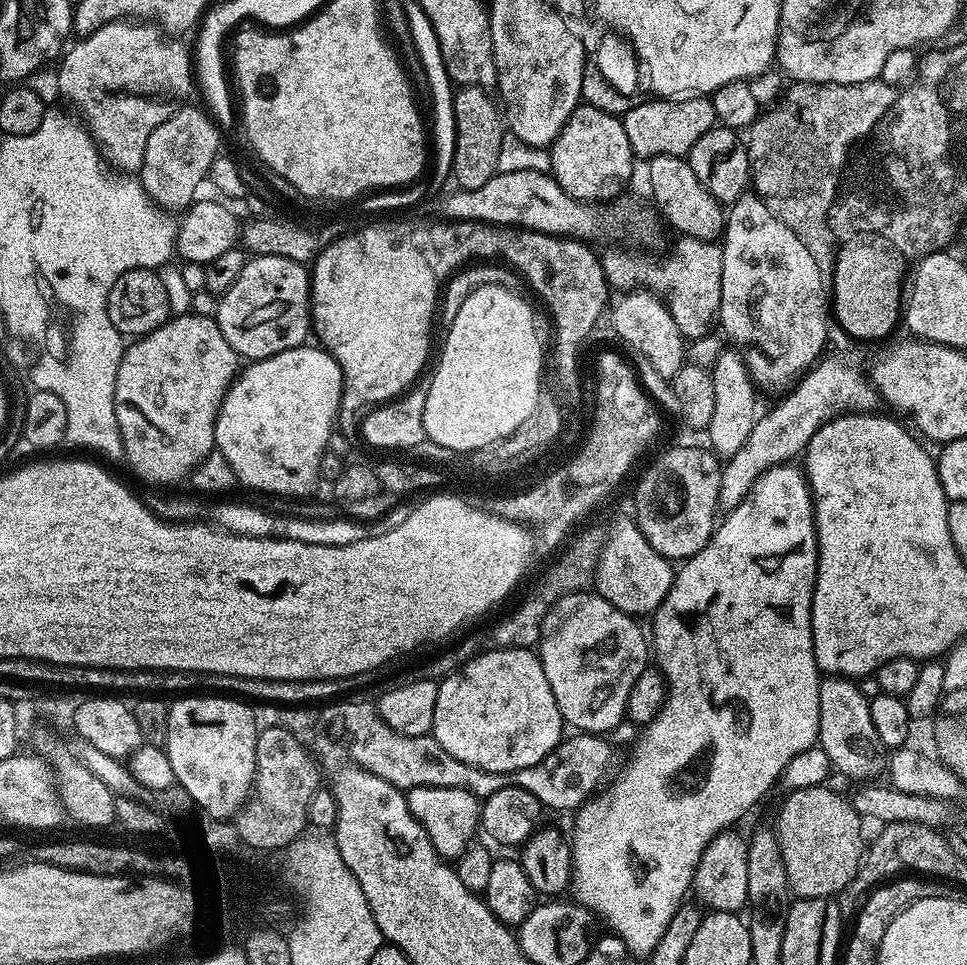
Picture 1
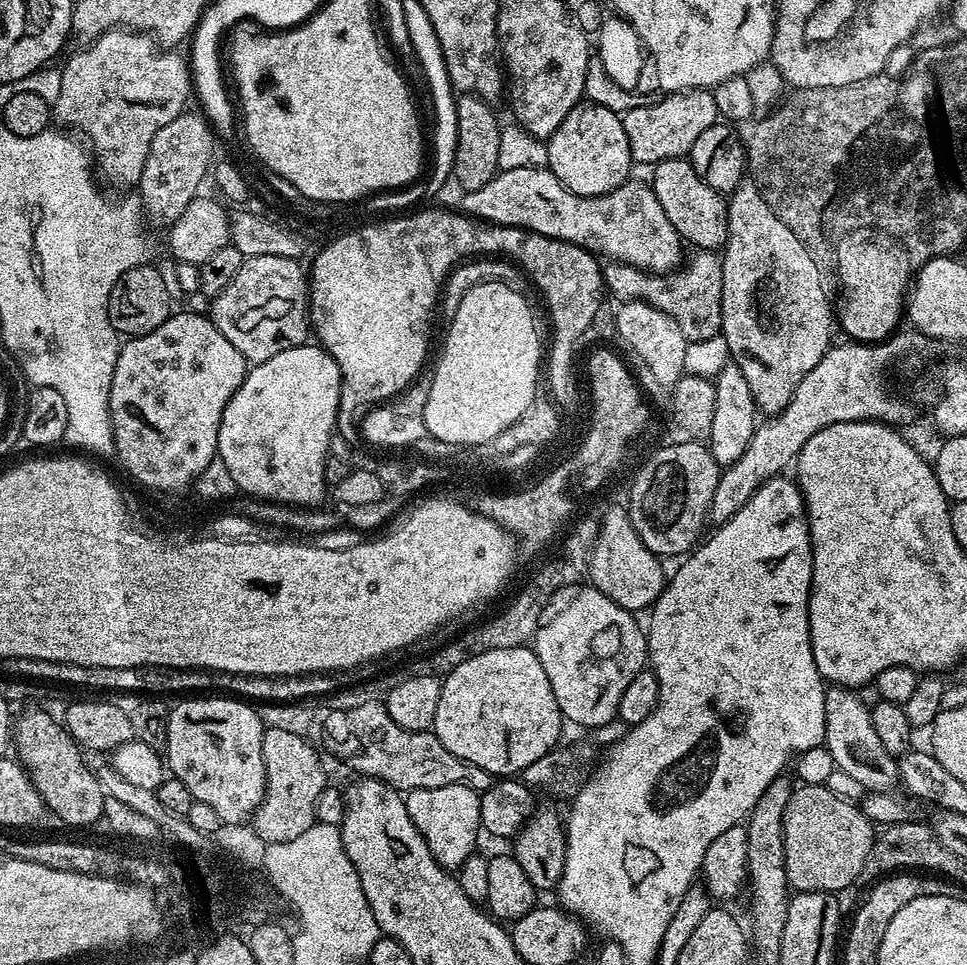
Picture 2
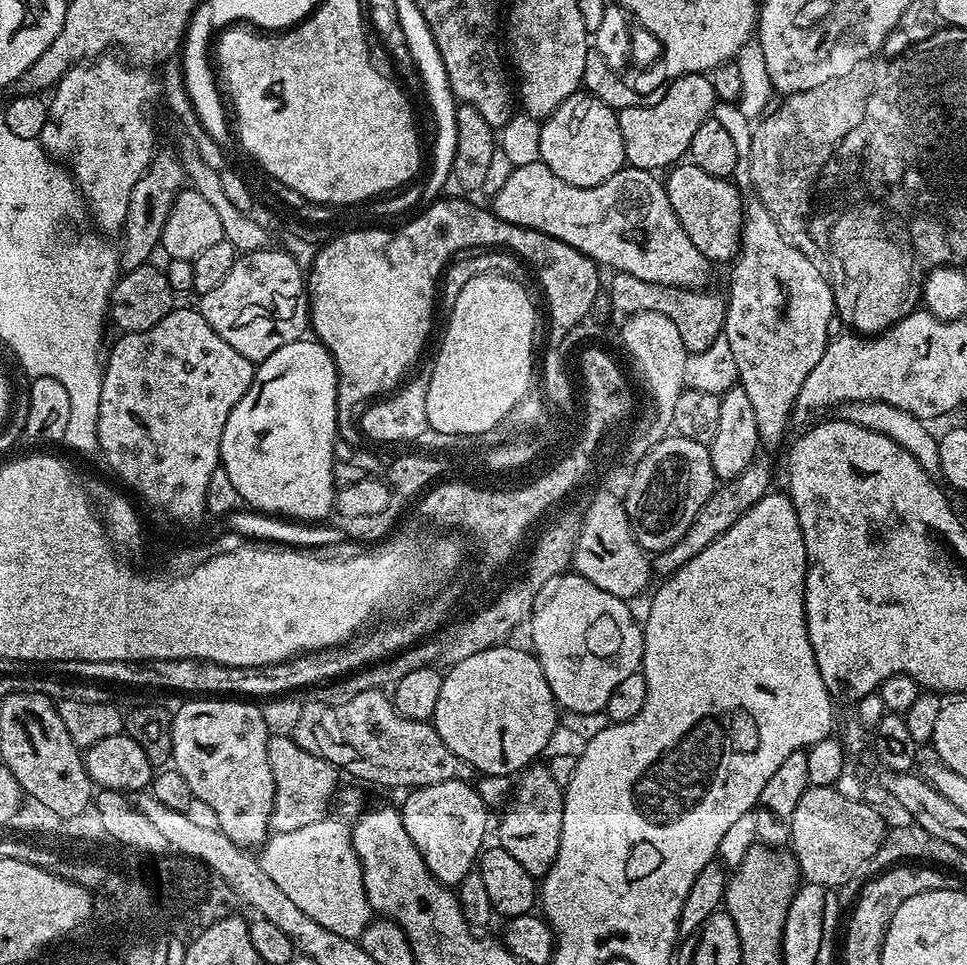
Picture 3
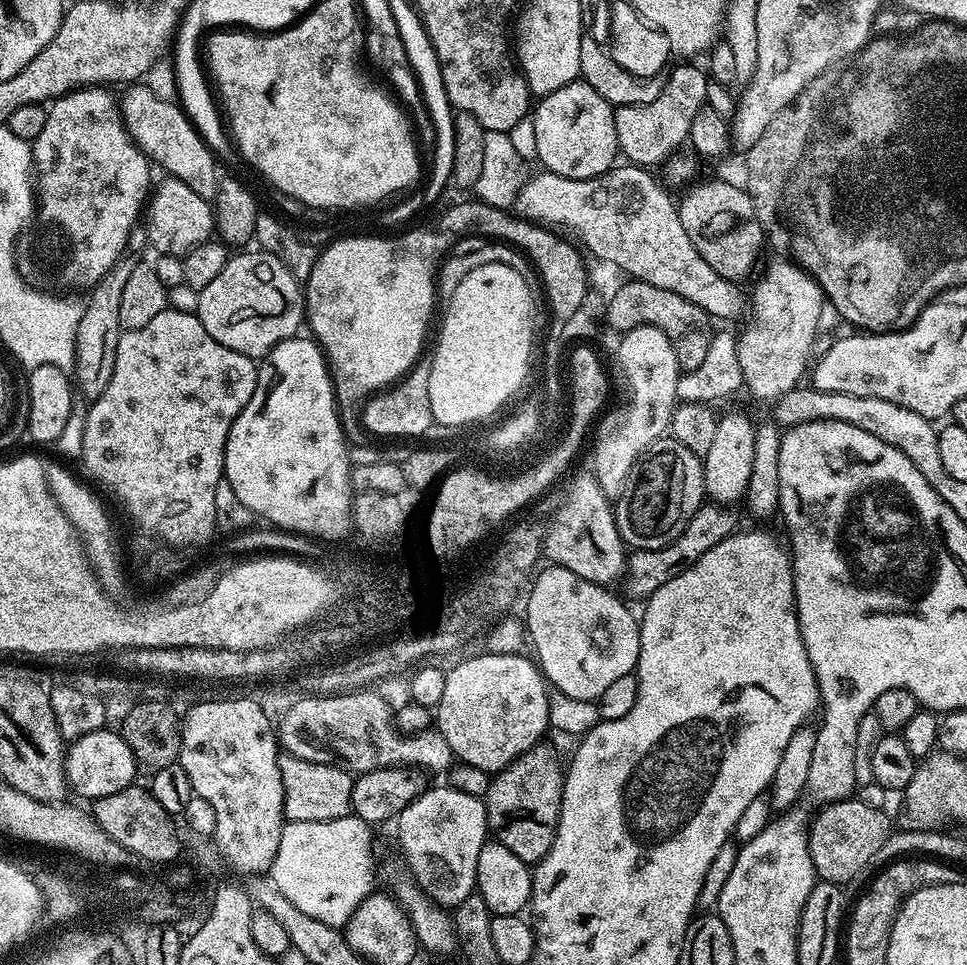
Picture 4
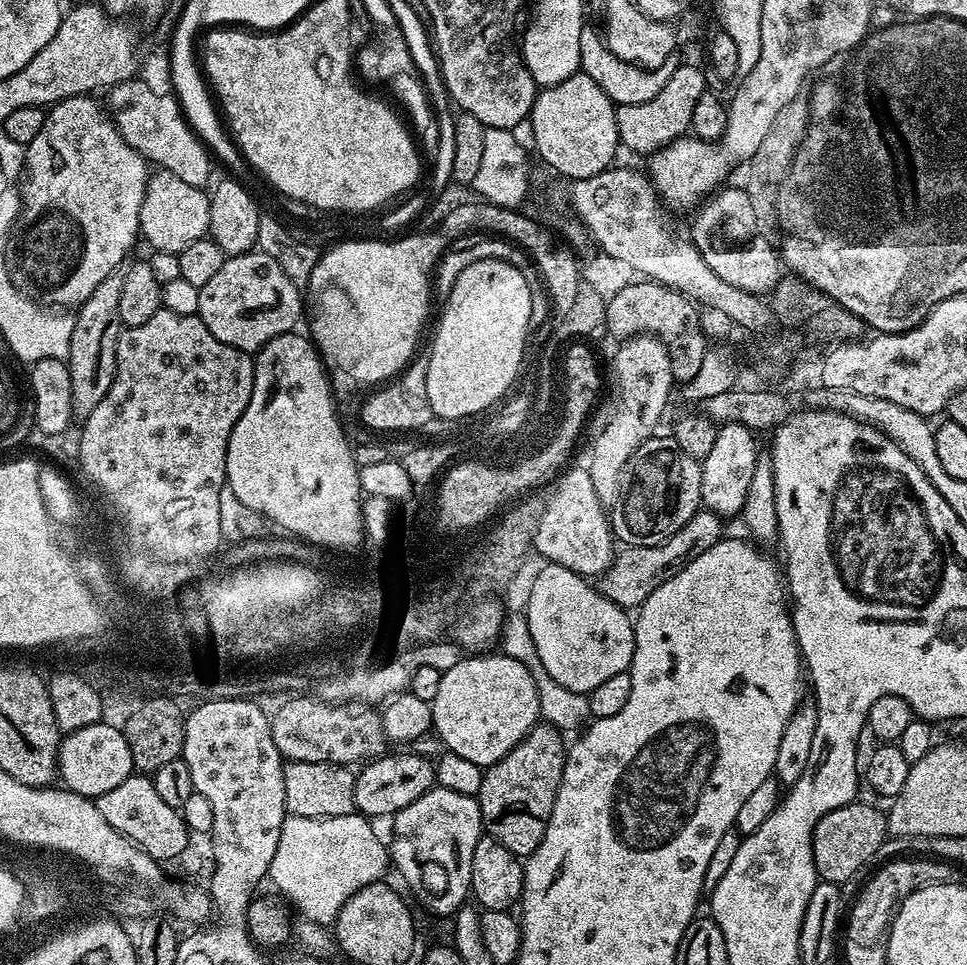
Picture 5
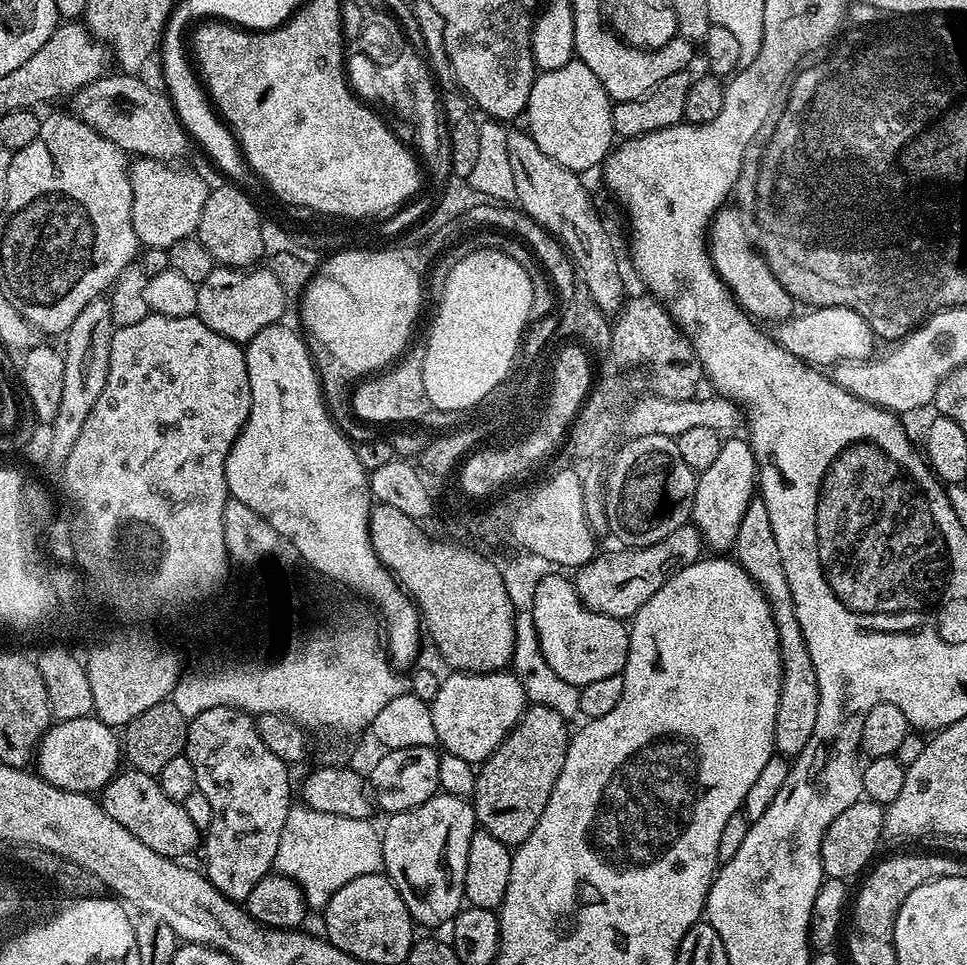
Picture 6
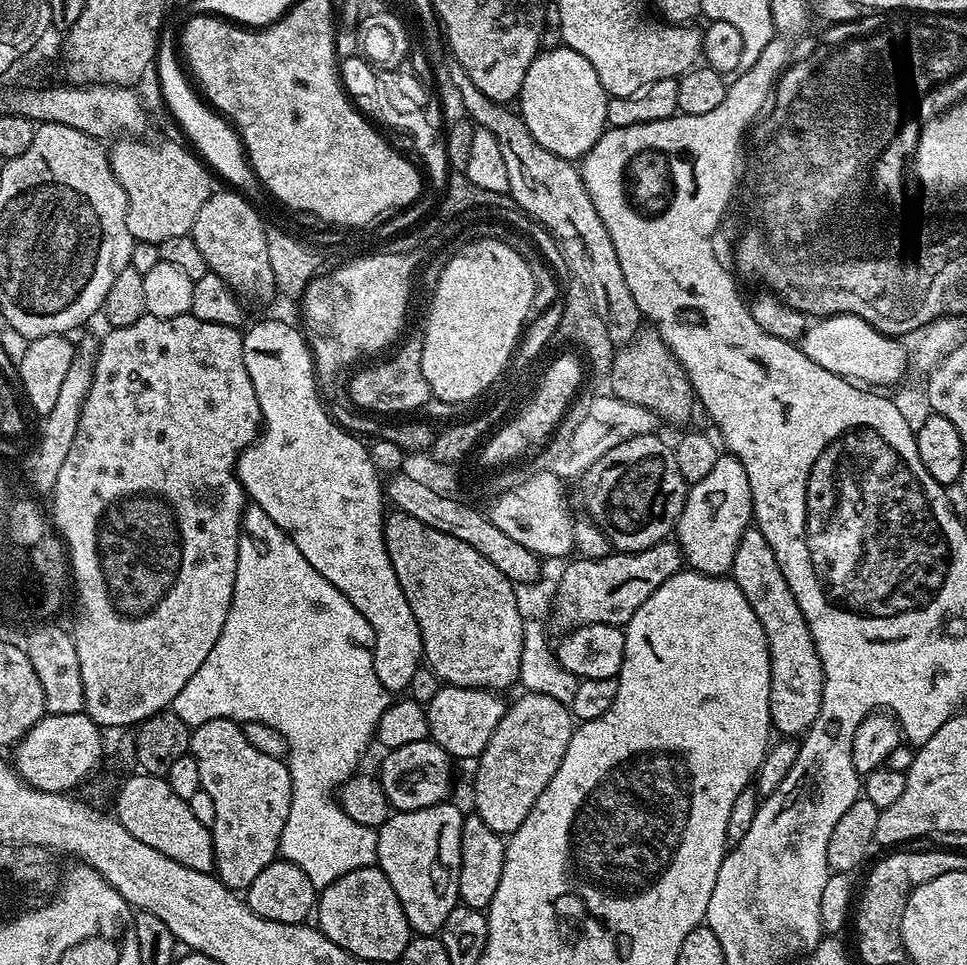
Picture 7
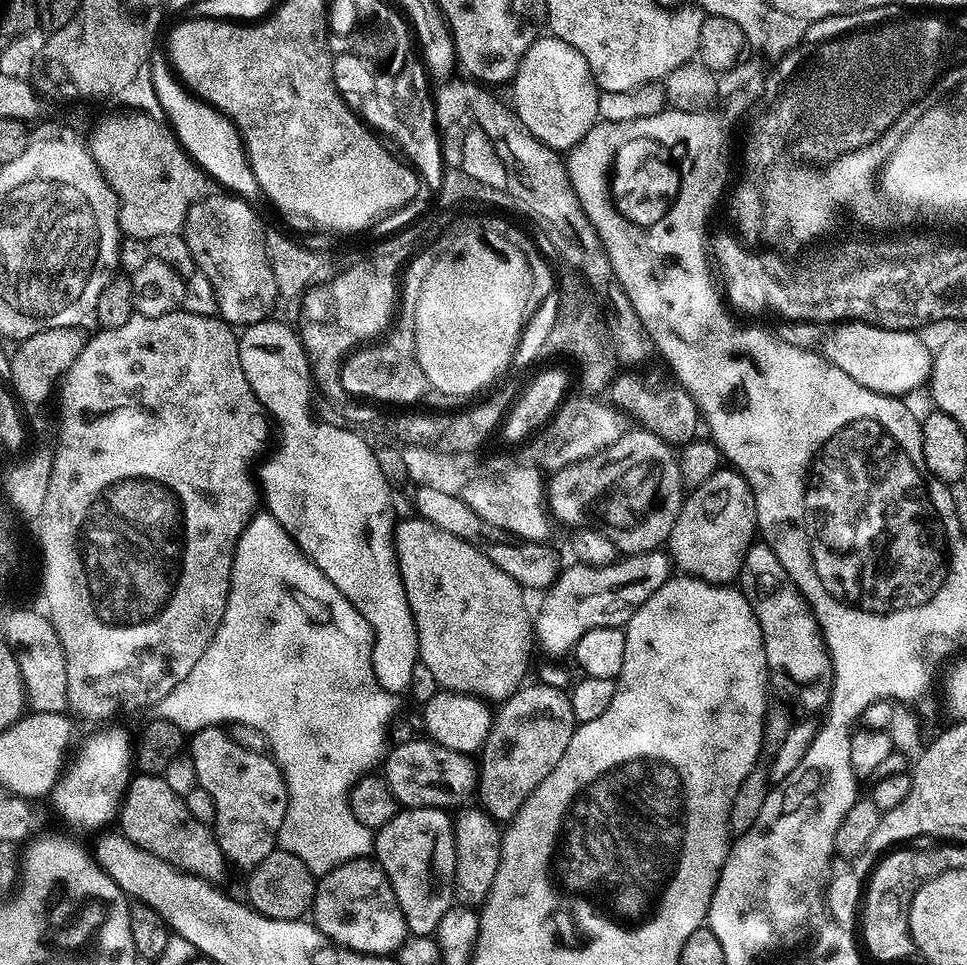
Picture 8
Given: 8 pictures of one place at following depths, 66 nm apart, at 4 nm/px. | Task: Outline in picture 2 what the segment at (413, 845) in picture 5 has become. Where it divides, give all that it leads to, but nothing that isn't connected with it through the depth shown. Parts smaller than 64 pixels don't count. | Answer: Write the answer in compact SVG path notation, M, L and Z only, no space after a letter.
M464 784L438 786L434 790L414 790L407 793L404 805L414 826L418 826L422 838L426 838L430 854L434 854L441 868L459 870L466 858L477 851L476 839L482 836L481 793L470 790Z

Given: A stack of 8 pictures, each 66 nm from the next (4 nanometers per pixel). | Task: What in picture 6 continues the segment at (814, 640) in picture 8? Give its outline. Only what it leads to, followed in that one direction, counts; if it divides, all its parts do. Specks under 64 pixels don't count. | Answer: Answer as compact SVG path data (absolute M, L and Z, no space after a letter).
M753 498L750 506L746 506L746 514L742 514L734 545L734 559L764 592L780 635L782 686L774 728L775 751L785 758L795 758L806 750L806 742L810 742L810 734L814 734L814 722L818 722L818 678L814 662L810 662L810 650L806 646L802 626L798 626L790 586L786 582L786 570L782 570L782 554L778 550L778 542L774 542L774 526L770 526L770 514L759 498Z

